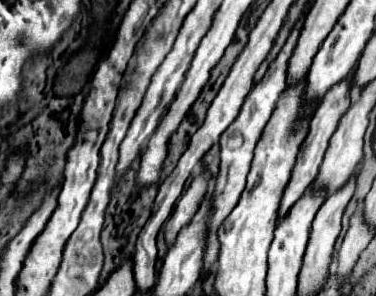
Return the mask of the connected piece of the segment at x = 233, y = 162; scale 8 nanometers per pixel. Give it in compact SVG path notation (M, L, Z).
M302 22L296 24L296 28L292 30L290 38L286 40L282 52L278 54L278 58L270 64L266 76L254 86L254 90L246 96L246 102L240 110L240 114L236 116L236 120L232 122L230 128L224 130L224 134L220 136L220 172L216 176L216 186L214 186L214 202L212 202L212 218L210 218L210 238L208 238L208 248L206 248L206 256L204 256L204 270L202 270L202 276L212 268L212 264L216 262L216 256L218 256L218 238L216 238L216 230L218 226L222 224L222 220L232 212L232 208L238 204L238 198L246 186L246 176L248 176L248 170L250 170L250 162L252 162L252 156L254 156L254 148L256 148L256 142L258 138L262 136L262 130L266 126L266 122L270 120L270 114L274 112L274 106L280 98L280 94L284 92L286 88L286 62L290 58L290 52L294 50L294 42L298 40L298 34L300 34L300 26Z

